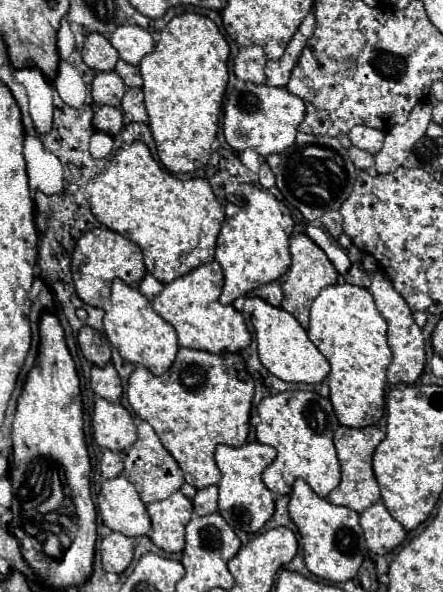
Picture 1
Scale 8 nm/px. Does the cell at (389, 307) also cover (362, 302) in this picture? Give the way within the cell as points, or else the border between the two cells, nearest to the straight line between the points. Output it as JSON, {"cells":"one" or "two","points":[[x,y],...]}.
{"cells":"two","points":[[368,289],[374,298],[377,310],[388,322],[386,341],[393,353],[393,363],[389,366],[386,373],[388,384]]}

